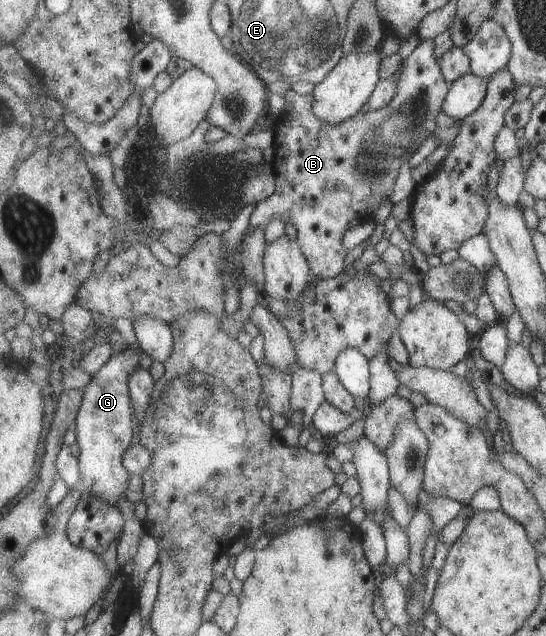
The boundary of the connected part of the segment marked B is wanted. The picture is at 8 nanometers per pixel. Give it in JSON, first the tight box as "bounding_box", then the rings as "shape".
{"bounding_box":[244,39,451,278],"shape":[[[423,39],[404,62],[398,80],[399,89],[390,105],[377,111],[353,115],[350,119],[331,125],[315,115],[315,95],[299,95],[290,90],[283,97],[287,103],[284,114],[275,121],[275,157],[272,167],[277,177],[275,194],[258,203],[244,237],[255,229],[266,229],[271,219],[281,219],[291,223],[298,231],[297,241],[310,264],[312,274],[319,278],[333,278],[345,268],[345,255],[348,250],[343,245],[343,237],[349,229],[370,222],[370,216],[389,200],[395,191],[395,181],[399,177],[401,165],[425,143],[427,137],[435,135],[439,128],[438,117],[448,96],[451,83],[444,76],[439,59],[435,53],[434,39]]]}

